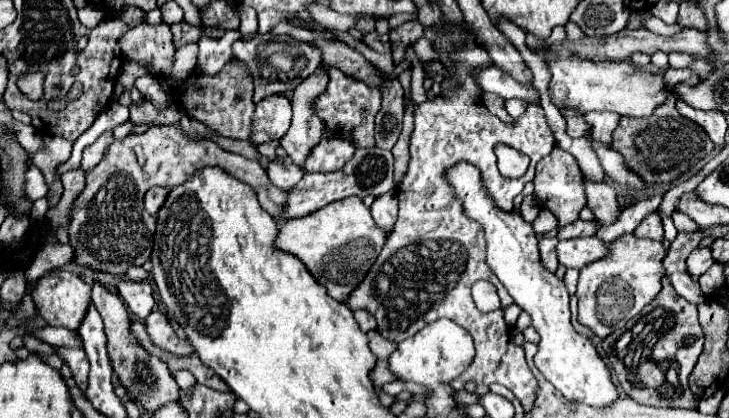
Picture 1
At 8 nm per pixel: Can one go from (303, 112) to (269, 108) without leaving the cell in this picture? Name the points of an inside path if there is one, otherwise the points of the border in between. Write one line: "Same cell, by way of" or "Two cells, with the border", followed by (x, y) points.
Two cells, with the border (279, 141), (280, 139), (282, 139), (284, 135), (286, 135), (291, 125), (293, 115), (291, 98)

